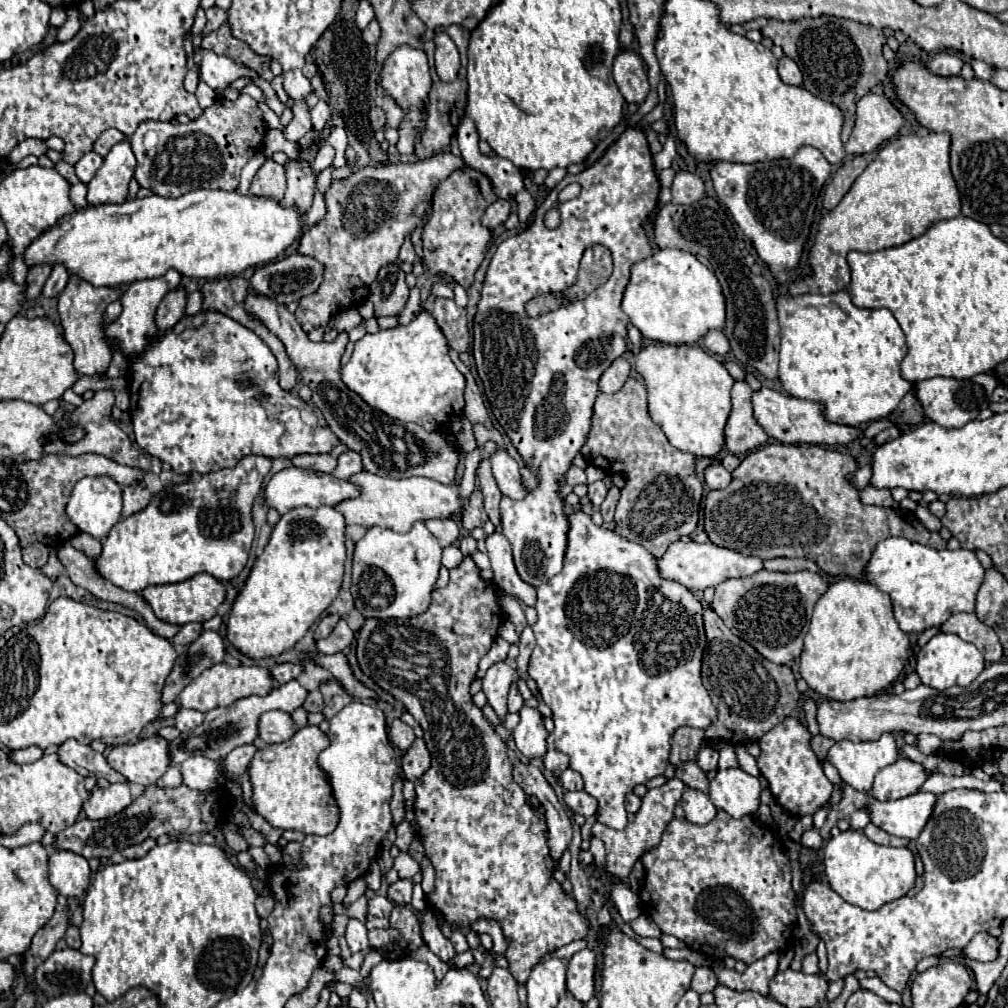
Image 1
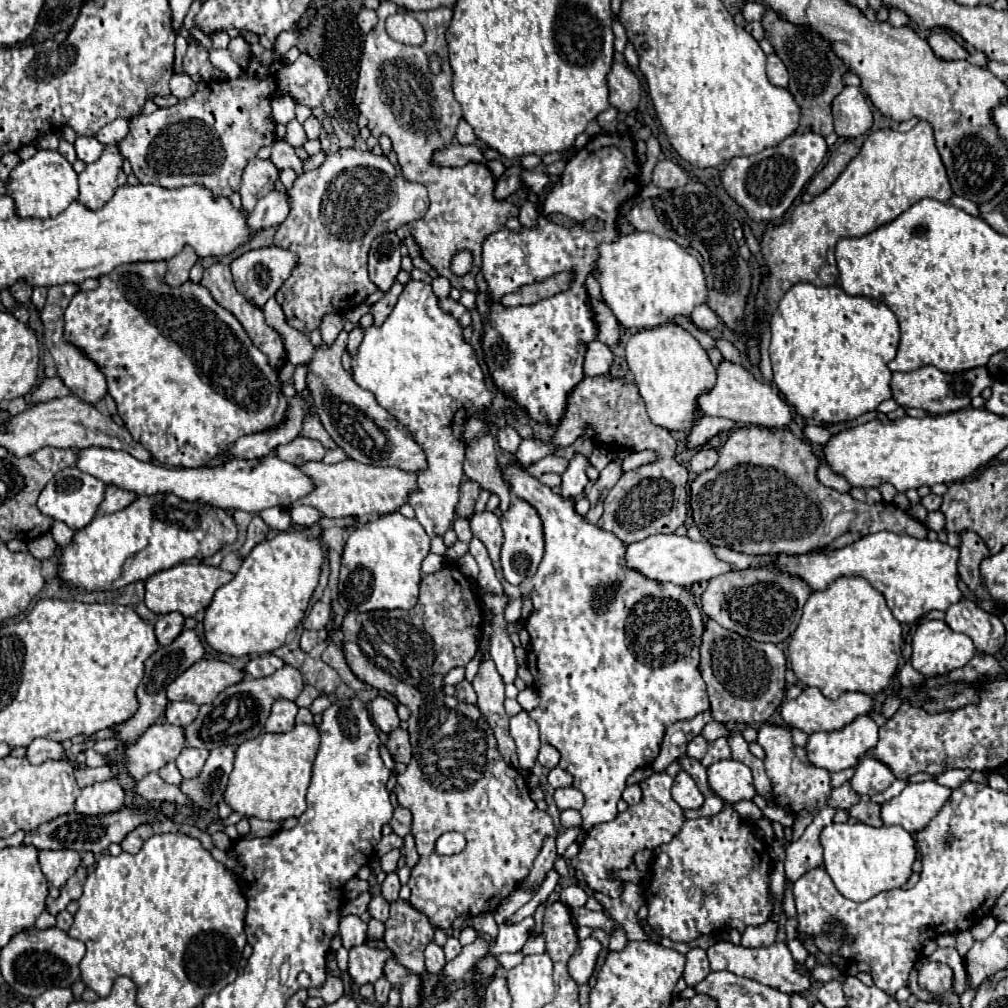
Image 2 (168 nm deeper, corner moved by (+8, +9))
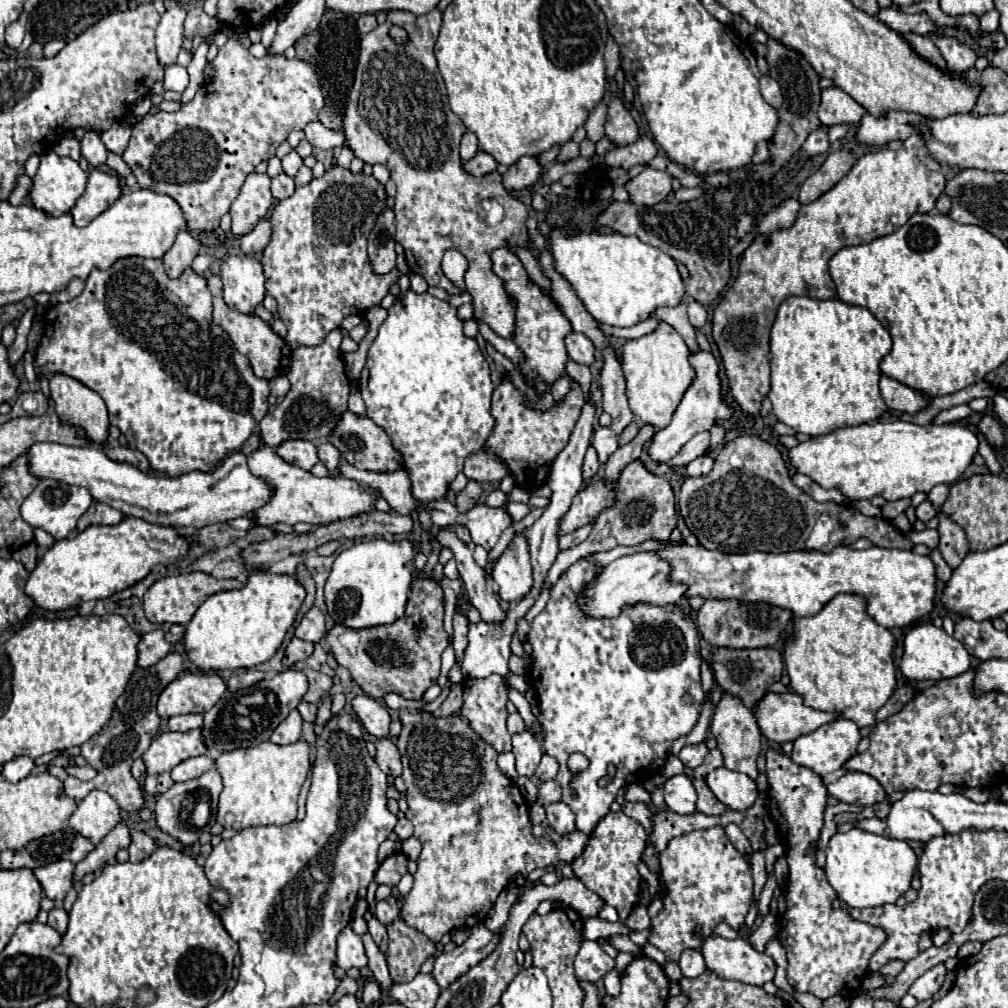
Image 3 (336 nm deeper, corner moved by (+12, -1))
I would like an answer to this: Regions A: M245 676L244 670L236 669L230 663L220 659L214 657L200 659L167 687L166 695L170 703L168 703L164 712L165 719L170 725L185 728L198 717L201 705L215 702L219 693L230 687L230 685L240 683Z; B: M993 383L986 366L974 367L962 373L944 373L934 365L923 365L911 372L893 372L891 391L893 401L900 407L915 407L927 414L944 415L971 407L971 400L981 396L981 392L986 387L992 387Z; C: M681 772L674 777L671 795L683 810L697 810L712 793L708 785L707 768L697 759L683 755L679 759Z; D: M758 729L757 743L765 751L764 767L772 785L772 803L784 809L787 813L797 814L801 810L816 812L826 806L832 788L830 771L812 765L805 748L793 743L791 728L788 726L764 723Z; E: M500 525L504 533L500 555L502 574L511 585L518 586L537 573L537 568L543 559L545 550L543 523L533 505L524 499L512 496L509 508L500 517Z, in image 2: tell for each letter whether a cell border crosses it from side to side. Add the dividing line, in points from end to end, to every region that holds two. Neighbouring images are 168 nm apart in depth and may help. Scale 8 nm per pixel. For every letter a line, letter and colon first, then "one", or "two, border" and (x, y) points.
A: two, border (170, 702), (172, 700), (190, 700), (199, 706)
B: one
C: two, border (681, 771), (684, 770), (690, 776), (698, 790), (705, 797)
D: one
E: one

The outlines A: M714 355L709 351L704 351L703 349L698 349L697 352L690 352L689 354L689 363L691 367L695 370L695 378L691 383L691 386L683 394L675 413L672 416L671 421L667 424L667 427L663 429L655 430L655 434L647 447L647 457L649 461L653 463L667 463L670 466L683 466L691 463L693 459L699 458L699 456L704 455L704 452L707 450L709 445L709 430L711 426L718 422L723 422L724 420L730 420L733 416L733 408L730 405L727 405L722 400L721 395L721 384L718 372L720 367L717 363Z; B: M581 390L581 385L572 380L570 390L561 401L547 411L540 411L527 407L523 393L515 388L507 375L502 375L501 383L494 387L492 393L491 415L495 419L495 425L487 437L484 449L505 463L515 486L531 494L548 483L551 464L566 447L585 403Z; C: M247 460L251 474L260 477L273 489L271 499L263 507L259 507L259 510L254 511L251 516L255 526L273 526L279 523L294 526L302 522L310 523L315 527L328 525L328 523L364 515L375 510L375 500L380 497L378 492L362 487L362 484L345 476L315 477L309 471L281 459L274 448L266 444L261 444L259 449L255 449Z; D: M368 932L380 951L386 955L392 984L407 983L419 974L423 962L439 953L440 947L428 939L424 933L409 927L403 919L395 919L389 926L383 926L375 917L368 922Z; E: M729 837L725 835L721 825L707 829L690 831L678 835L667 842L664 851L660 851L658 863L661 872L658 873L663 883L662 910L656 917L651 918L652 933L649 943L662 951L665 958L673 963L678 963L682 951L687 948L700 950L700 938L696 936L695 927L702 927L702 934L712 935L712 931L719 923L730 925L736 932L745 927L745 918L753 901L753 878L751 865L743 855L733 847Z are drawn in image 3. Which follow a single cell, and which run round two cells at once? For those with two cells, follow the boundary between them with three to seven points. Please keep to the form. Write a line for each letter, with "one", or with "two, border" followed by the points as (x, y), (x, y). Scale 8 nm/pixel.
A: two, border (708, 430), (697, 432), (670, 459), (669, 464)
B: one
C: one
D: two, border (386, 926), (387, 949), (385, 953)
E: one

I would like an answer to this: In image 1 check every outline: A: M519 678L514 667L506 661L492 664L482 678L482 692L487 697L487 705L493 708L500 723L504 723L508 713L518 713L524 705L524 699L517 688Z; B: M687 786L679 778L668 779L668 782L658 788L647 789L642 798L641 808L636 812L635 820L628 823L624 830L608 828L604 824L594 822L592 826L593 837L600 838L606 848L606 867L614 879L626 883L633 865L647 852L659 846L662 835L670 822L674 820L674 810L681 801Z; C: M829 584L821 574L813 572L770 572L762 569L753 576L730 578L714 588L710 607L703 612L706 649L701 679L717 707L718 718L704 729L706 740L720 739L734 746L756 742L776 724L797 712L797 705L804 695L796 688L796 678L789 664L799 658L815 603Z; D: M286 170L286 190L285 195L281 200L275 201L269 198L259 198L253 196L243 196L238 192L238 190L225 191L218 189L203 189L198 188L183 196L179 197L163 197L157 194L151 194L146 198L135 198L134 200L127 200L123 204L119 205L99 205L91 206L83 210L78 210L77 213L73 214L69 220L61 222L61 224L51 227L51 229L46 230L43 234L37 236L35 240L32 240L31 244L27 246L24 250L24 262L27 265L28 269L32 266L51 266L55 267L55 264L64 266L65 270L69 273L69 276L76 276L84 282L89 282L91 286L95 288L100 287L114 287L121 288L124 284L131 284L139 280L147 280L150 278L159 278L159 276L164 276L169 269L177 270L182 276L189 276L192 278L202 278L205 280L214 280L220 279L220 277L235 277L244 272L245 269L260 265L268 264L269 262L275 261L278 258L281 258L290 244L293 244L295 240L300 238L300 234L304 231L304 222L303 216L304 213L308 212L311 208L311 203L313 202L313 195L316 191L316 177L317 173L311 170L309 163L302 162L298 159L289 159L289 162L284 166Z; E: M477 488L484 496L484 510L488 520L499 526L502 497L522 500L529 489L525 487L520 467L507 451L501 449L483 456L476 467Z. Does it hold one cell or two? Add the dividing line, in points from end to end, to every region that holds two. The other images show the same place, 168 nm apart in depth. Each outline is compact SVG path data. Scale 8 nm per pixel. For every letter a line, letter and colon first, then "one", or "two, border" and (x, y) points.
A: two, border (516, 681), (508, 688), (508, 712)
B: one
C: two, border (709, 608), (733, 633), (750, 643), (765, 657), (775, 663), (788, 664)
D: two, border (278, 200), (285, 207), (295, 208), (304, 212)
E: two, border (489, 456), (494, 482), (503, 496)

